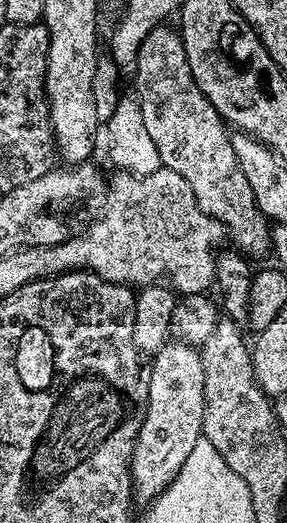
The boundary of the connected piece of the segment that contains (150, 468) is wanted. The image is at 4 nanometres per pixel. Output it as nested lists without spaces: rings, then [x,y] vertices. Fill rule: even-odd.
[[[169,341],[151,361],[152,375],[146,378],[148,387],[148,407],[144,413],[144,423],[136,437],[136,447],[132,449],[132,492],[137,503],[151,503],[186,464],[186,456],[194,444],[202,437],[204,428],[204,385],[202,384],[202,364],[200,351],[195,345]]]

